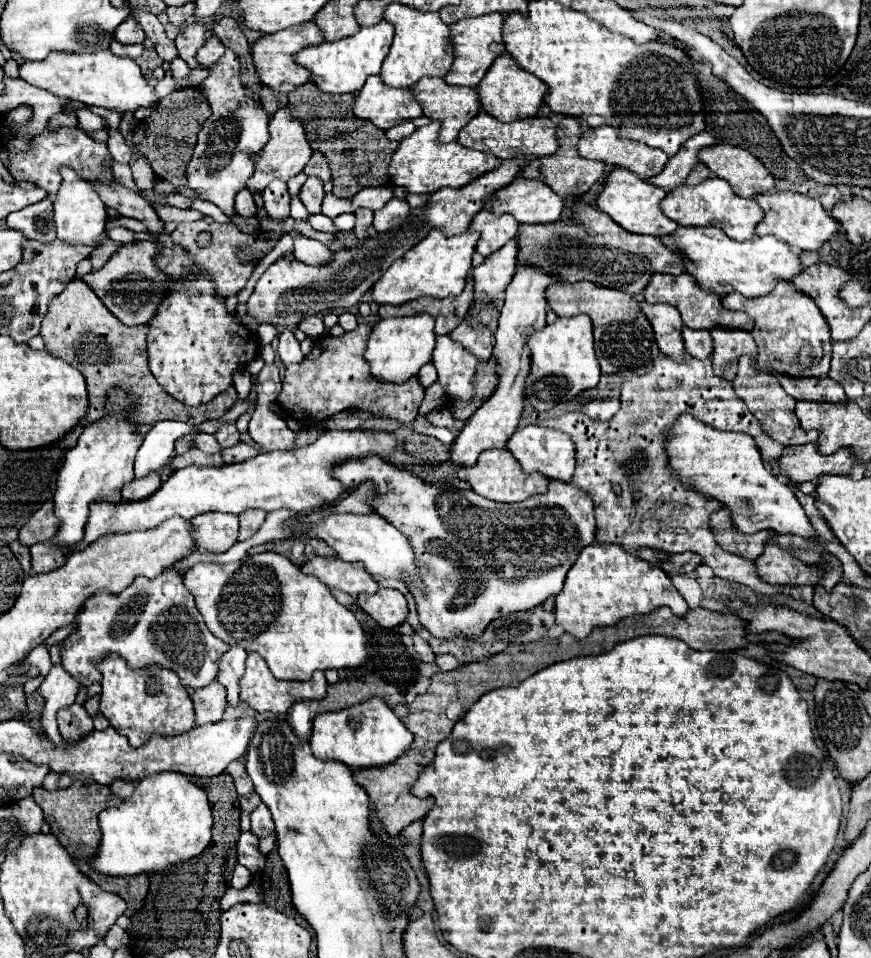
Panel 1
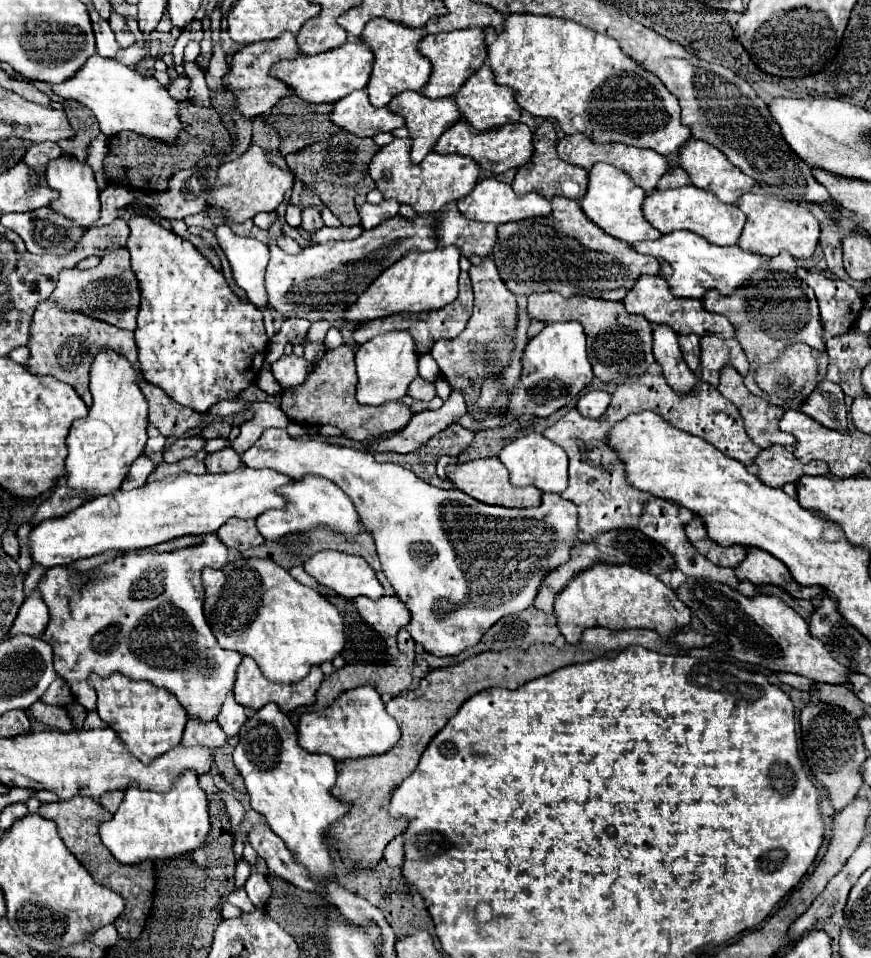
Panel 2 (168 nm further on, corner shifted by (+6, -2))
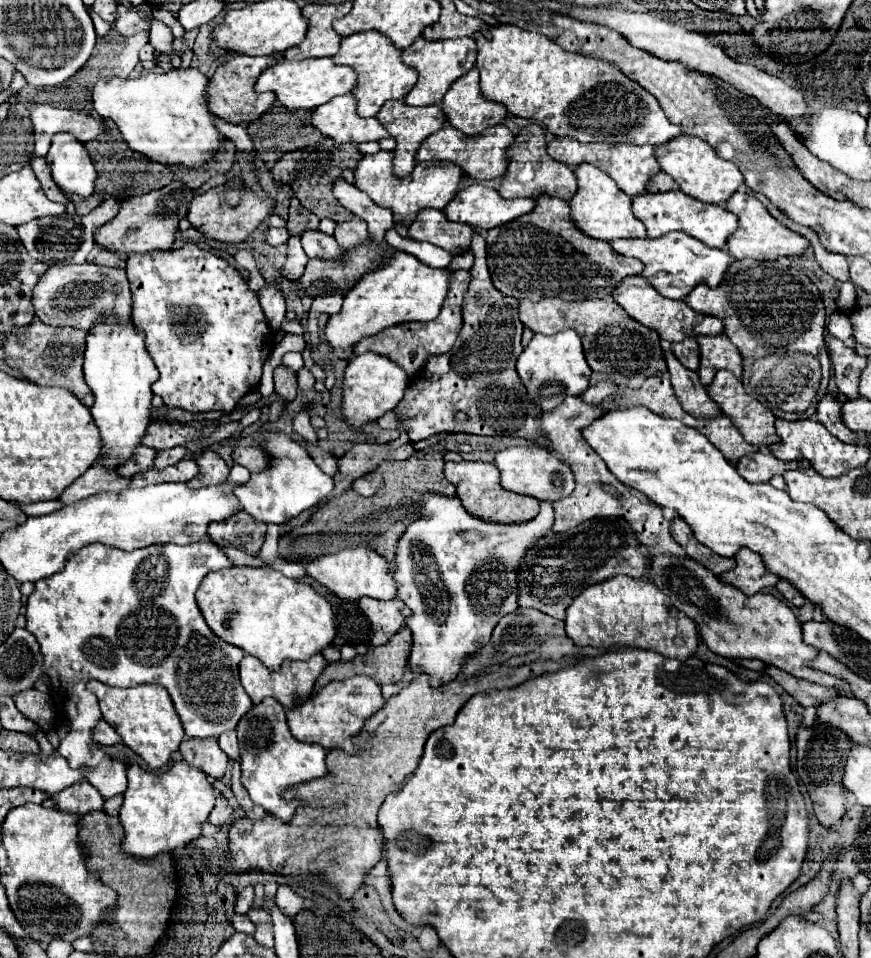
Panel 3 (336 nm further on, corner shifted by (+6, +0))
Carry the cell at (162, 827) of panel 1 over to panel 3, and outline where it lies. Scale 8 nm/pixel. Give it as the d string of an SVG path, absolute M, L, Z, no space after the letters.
M180 760L180 762L174 762L172 768L168 768L166 772L148 772L140 764L130 764L126 774L128 774L128 790L124 792L124 804L120 810L120 822L126 834L122 848L126 852L130 852L132 856L140 856L140 858L152 858L160 852L182 848L190 840L200 836L202 824L208 820L214 808L214 800L216 800L214 788L202 770L196 770L194 766Z

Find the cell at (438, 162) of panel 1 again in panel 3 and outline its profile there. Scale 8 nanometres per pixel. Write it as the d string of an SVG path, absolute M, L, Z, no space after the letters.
M380 150L378 154L364 156L360 164L354 170L354 186L366 192L374 204L380 204L382 208L390 208L394 214L394 224L410 226L418 212L424 208L436 208L442 210L456 194L456 188L460 184L462 170L452 162L438 162L438 164L416 164L410 176L396 178L392 174L392 152Z

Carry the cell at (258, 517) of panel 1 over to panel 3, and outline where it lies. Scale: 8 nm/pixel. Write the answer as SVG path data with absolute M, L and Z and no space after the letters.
M240 510L234 516L230 516L228 520L210 524L208 536L218 546L234 546L234 548L246 550L250 554L258 554L264 544L266 524L254 520L244 510Z

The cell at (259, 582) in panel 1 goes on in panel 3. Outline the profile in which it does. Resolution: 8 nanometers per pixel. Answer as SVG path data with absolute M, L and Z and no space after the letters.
M224 568L218 572L210 572L196 592L198 608L212 628L216 636L222 640L242 648L246 654L252 654L264 662L268 670L280 670L284 660L306 660L316 652L322 652L332 644L336 634L334 630L334 614L324 596L314 592L308 584L290 580L282 572L274 568Z

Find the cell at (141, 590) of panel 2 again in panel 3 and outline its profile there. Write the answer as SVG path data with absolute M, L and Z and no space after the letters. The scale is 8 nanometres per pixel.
M200 540L188 546L158 544L132 552L110 548L104 544L86 546L68 556L64 568L52 576L38 580L34 592L28 596L26 630L32 632L42 646L44 672L52 682L52 700L62 710L60 722L68 720L68 736L60 742L58 754L68 760L74 770L90 768L86 780L104 796L112 798L126 790L126 764L112 760L98 742L92 740L92 728L102 720L98 700L94 694L82 690L82 682L98 680L108 686L132 688L138 684L160 684L168 690L176 712L182 720L188 738L218 738L222 732L236 728L240 718L250 710L252 700L244 692L238 676L238 664L244 652L222 638L218 638L204 622L196 604L196 590L206 574L234 566L232 560L210 540Z

